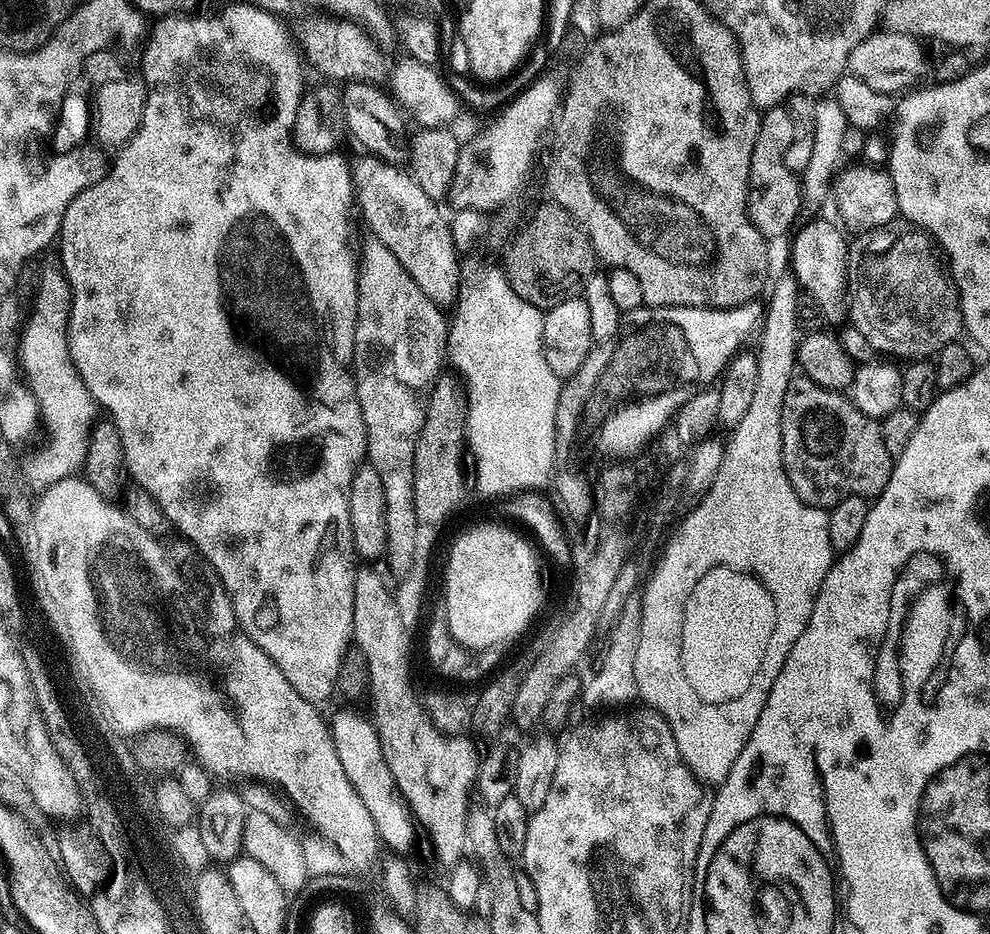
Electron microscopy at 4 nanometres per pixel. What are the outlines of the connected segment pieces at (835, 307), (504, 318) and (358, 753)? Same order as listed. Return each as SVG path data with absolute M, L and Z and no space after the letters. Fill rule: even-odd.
M812 220L805 228L797 227L792 240L791 275L796 277L797 285L806 291L807 299L820 307L821 317L835 326L841 325L846 318L848 302L848 246L845 233L835 228L828 220Z
M499 263L484 264L473 272L465 271L452 310L446 356L450 364L457 368L455 371L462 377L466 389L466 448L470 453L471 463L472 460L476 463L476 484L480 487L481 494L507 498L517 492L544 490L551 480L553 483L554 473L557 471L557 416L562 387L561 377L556 376L550 366L546 366L542 342L544 312L514 294Z
M352 708L338 709L333 714L332 720L330 716L332 741L334 750L338 750L338 762L342 762L342 770L346 770L346 778L350 778L350 786L354 786L354 794L358 794L366 810L370 810L370 818L374 818L374 826L377 829L387 829L388 812L407 813L408 804L394 782L394 774L390 774L390 766L386 766L386 758L382 754L375 723L365 713L364 716Z

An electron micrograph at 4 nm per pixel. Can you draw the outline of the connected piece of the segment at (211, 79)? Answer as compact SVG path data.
M244 2L244 4L228 4L228 5L226 5L226 6L225 6L225 8L220 8L220 9L218 9L218 10L217 10L217 12L212 12L212 13L210 13L210 14L209 14L209 16L188 16L188 15L192 15L192 14L173 14L173 15L170 15L170 16L161 16L161 17L159 17L159 19L157 19L157 20L156 20L156 21L155 21L155 23L153 23L153 24L156 24L156 25L154 25L154 26L153 26L153 28L152 28L152 25L151 25L151 28L150 28L150 31L149 31L149 32L148 32L148 33L147 33L147 36L146 36L146 43L145 43L145 46L144 46L144 51L143 51L143 53L142 53L142 73L143 73L143 72L144 72L144 74L142 74L142 81L143 81L143 84L144 84L144 85L145 85L145 87L146 87L146 88L147 88L147 96L146 96L146 98L145 98L145 110L144 110L144 113L143 113L143 114L142 114L142 118L141 118L141 124L140 124L140 125L139 125L139 126L138 126L138 128L137 128L137 132L136 132L136 133L135 133L135 134L134 134L134 135L133 135L133 136L132 136L132 137L131 137L131 138L129 138L129 140L128 140L128 142L127 142L127 144L125 144L125 146L124 146L124 147L122 147L122 148L120 148L120 149L119 149L119 151L117 151L117 152L116 152L116 153L115 153L115 156L116 156L116 160L115 160L115 156L114 156L114 159L113 159L113 160L112 160L112 161L111 161L111 164L110 164L110 167L109 167L109 169L108 169L108 172L107 172L107 174L105 174L105 177L104 177L104 178L102 178L102 180L101 180L101 181L99 181L99 182L97 182L97 184L96 184L96 185L92 185L92 186L90 186L90 187L89 187L89 188L88 188L88 189L86 189L86 190L82 190L82 191L81 191L81 192L80 192L80 193L79 193L79 194L78 194L78 195L77 195L77 196L76 196L76 197L74 197L74 198L73 198L73 200L72 200L72 201L71 201L71 202L70 202L70 204L69 204L69 205L68 205L68 206L67 206L67 208L66 208L66 212L65 212L65 214L64 214L64 217L63 217L63 218L62 218L62 220L61 220L61 226L60 226L60 234L59 234L59 237L58 237L58 251L59 251L59 254L60 254L60 265L61 265L61 267L62 267L62 268L63 268L63 269L64 269L64 274L65 274L65 276L66 276L66 278L67 278L67 279L68 279L68 280L69 280L69 286L70 286L70 290L71 290L71 291L72 291L72 309L70 309L70 310L69 310L69 322L68 322L68 348L69 348L69 358L70 358L70 359L71 359L71 360L72 360L72 362L73 362L73 366L74 366L74 367L76 367L76 368L77 368L77 372L78 372L78 374L79 374L79 375L80 375L80 376L81 376L81 380L82 380L82 382L84 382L84 383L85 383L85 386L86 386L86 390L88 390L88 391L89 391L89 394L90 394L90 395L91 395L91 396L92 396L92 399L94 399L94 400L95 400L95 402L96 402L96 404L97 404L97 405L99 405L99 407L100 407L100 408L101 408L101 409L103 409L103 411L104 411L104 408L105 408L105 410L106 410L106 411L108 411L108 412L105 412L105 413L106 413L106 416L107 416L107 419L109 419L109 420L111 420L111 421L112 421L112 424L113 424L113 426L115 426L115 428L116 428L116 429L117 429L117 430L118 430L118 438L122 438L122 446L123 446L123 447L124 447L124 466L125 466L125 469L126 469L126 472L127 472L127 475L129 475L129 474L130 474L130 475L132 475L132 477L131 477L131 479L132 479L132 480L133 480L133 481L134 481L134 482L135 482L135 484L137 484L137 485L138 485L138 486L142 486L142 487L143 487L143 488L145 488L145 489L146 489L146 491L148 491L148 493L150 493L150 494L151 494L151 495L152 495L152 497L153 497L153 498L154 498L154 499L156 499L156 501L157 501L157 502L158 502L158 506L159 506L159 507L160 507L160 509L161 509L161 510L162 510L162 514L166 514L166 518L167 518L167 519L168 519L168 523L169 523L169 525L171 525L171 527L172 527L172 528L173 528L173 529L175 529L175 528L177 528L177 530L178 530L178 531L180 531L180 532L181 532L181 534L182 534L182 535L184 535L184 536L185 536L185 538L186 538L186 539L188 539L188 540L189 540L189 542L190 542L190 543L192 543L192 544L193 544L193 546L194 546L194 547L196 547L196 548L197 548L197 550L198 550L198 551L200 551L200 552L201 552L201 554L202 554L202 555L204 555L204 560L205 560L205 562L206 562L206 563L208 563L208 564L209 564L209 566L210 566L210 567L212 567L212 568L213 568L213 570L214 570L214 571L216 571L216 576L217 576L217 578L218 578L218 579L220 579L220 580L217 580L217 581L218 581L218 582L219 582L219 585L220 585L220 586L221 586L221 587L222 587L222 588L223 588L223 589L224 589L224 591L225 591L225 592L227 592L227 593L228 593L228 595L229 595L229 596L231 596L231 598L232 598L232 609L233 609L233 610L234 610L234 614L235 614L235 615L236 615L236 623L237 623L237 625L238 625L238 627L239 627L239 629L240 629L240 631L241 631L241 632L244 632L244 633L246 633L246 635L248 635L248 636L249 636L249 637L250 637L250 638L251 638L251 639L252 639L252 640L253 640L253 642L255 642L255 644L256 644L256 645L258 645L258 646L259 646L259 647L260 647L260 649L262 649L262 650L263 650L263 651L264 651L264 652L265 652L265 653L266 653L266 654L267 654L267 656L268 656L268 657L269 657L269 658L270 658L270 659L272 659L272 661L273 661L273 662L274 662L274 666L278 666L278 670L282 670L282 674L286 674L286 682L290 682L290 686L294 686L294 690L298 690L298 694L302 694L302 698L306 698L306 699L307 699L307 700L308 700L308 701L310 701L310 703L312 703L312 704L315 704L315 705L317 705L317 706L320 706L320 705L323 705L323 703L322 703L322 702L323 702L323 700L328 700L328 699L330 699L330 698L331 698L331 696L332 696L332 691L333 691L333 692L334 692L334 693L335 693L335 692L336 692L336 691L337 691L337 688L338 688L338 681L339 681L339 678L340 678L340 667L341 667L341 666L342 666L342 658L343 658L343 657L344 657L344 655L345 655L345 654L346 654L346 650L347 650L347 649L348 649L348 647L350 647L350 645L351 645L351 644L352 644L352 643L353 643L353 639L352 639L352 607L353 607L353 606L354 606L354 578L355 578L355 577L356 577L356 573L355 573L355 571L356 571L356 569L357 569L357 567L358 567L358 553L357 553L357 551L356 551L356 547L354 547L354 545L352 545L352 527L351 527L351 526L350 526L350 502L349 502L349 501L348 501L348 495L349 495L349 494L350 494L350 482L351 482L351 481L352 481L352 479L353 479L353 478L354 478L354 474L355 474L355 473L356 473L356 470L357 470L357 468L359 468L359 467L361 467L361 464L362 464L362 461L363 461L363 460L364 460L364 459L365 459L365 456L366 456L366 453L367 453L367 451L368 451L368 435L367 435L367 434L366 434L366 426L365 426L365 425L364 425L364 419L363 419L363 418L362 418L362 406L361 406L361 405L360 405L360 403L359 403L359 402L358 402L358 398L357 398L357 397L356 397L356 378L355 378L355 375L354 375L354 372L353 372L353 369L352 369L352 367L353 367L353 364L354 364L354 357L355 357L355 355L356 355L356 315L357 315L357 314L358 314L358 288L359 288L359 286L358 286L358 285L357 285L357 284L356 284L356 283L357 283L357 282L358 282L358 280L359 280L359 278L360 278L360 269L359 269L359 267L358 267L358 252L357 252L357 254L356 254L356 252L355 252L355 250L354 250L354 249L352 249L352 244L351 244L351 240L352 240L352 210L353 210L353 214L354 214L354 201L355 201L355 200L356 200L356 199L357 199L357 197L356 197L356 186L355 186L355 183L354 183L354 168L353 168L353 165L352 165L352 164L351 164L351 163L350 163L350 162L349 162L349 165L348 165L348 160L347 160L347 158L346 158L346 157L344 157L344 156L340 156L340 155L341 155L341 153L340 153L340 152L339 152L339 151L335 151L335 152L327 152L327 153L326 153L326 154L322 154L322 155L321 155L321 156L311 156L311 154L310 154L310 153L309 153L309 152L302 152L302 151L300 151L300 149L299 149L299 148L297 148L297 146L296 146L296 141L295 141L295 140L293 140L293 138L292 138L292 132L293 132L293 131L294 131L294 124L295 124L295 122L296 122L296 115L297 115L297 114L298 114L298 110L299 110L299 106L300 106L300 101L301 101L301 100L303 100L303 99L304 99L304 97L305 97L305 95L306 95L306 89L304 89L304 68L305 68L305 69L306 69L306 60L305 60L305 57L304 57L304 56L303 56L303 55L302 55L302 52L301 52L301 49L300 49L300 48L298 48L298 49L296 49L296 44L295 44L295 42L294 42L294 41L292 41L292 36L291 36L291 34L290 34L290 33L288 33L288 32L287 32L287 30L286 30L286 29L284 29L284 24L285 24L285 21L284 21L284 20L283 20L283 19L281 19L281 17L280 17L280 16L279 16L279 15L276 15L276 14L273 14L273 13L271 13L271 12L267 12L267 11L266 11L266 10L262 10L262 9L261 9L261 8L255 8L255 7L254 7L254 6L253 6L253 5L252 5L252 3L251 3L251 2Z

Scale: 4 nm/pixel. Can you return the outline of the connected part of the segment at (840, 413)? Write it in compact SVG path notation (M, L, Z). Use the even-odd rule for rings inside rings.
M793 375L790 386L786 386L786 398L782 402L782 442L784 469L790 484L802 502L815 508L827 510L842 502L842 498L851 496L875 498L886 482L890 482L894 458L890 450L886 450L886 442L882 442L880 421L862 414L843 391L832 392L818 386L818 382L806 375Z

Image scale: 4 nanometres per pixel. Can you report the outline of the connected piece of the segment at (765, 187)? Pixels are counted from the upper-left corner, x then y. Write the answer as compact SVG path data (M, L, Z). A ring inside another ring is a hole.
M784 106L763 109L758 138L754 142L754 154L750 158L748 213L752 225L766 238L787 237L793 231L804 204L801 177L797 173L795 176L788 165L788 151L796 140L796 120L786 109Z

